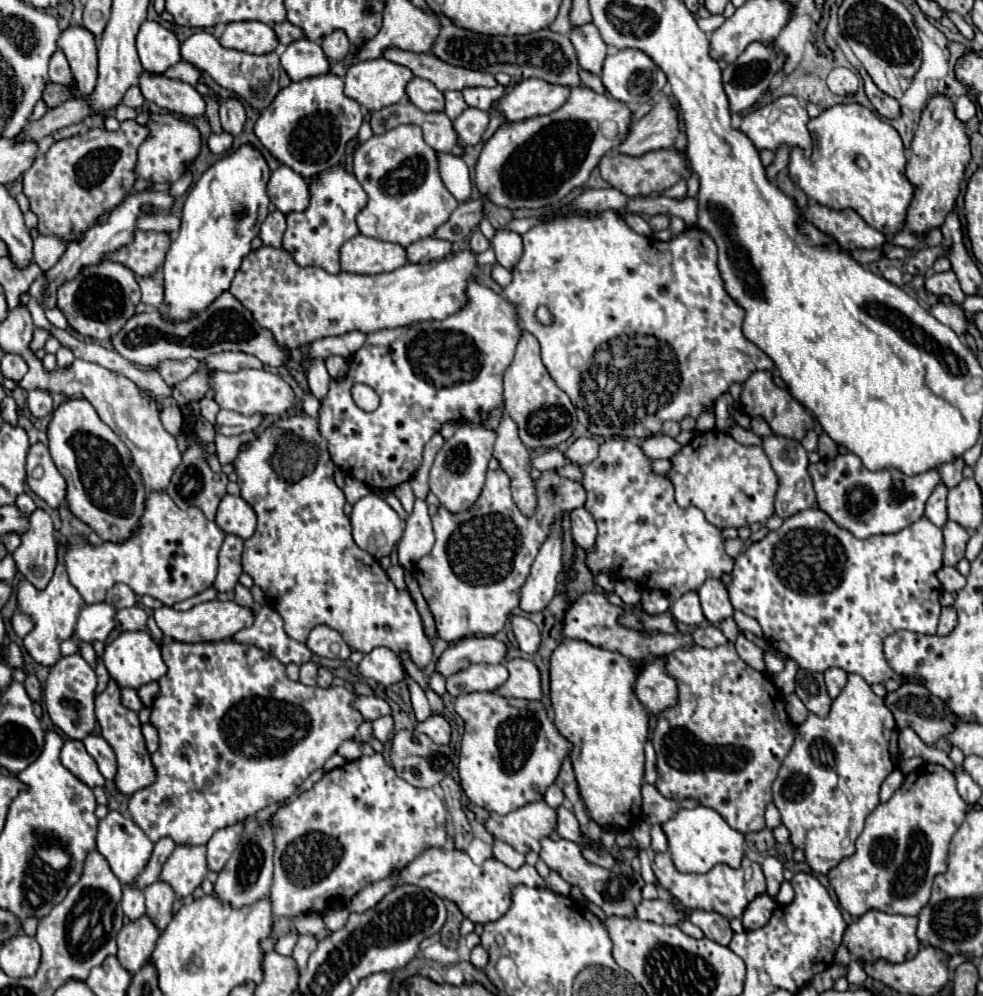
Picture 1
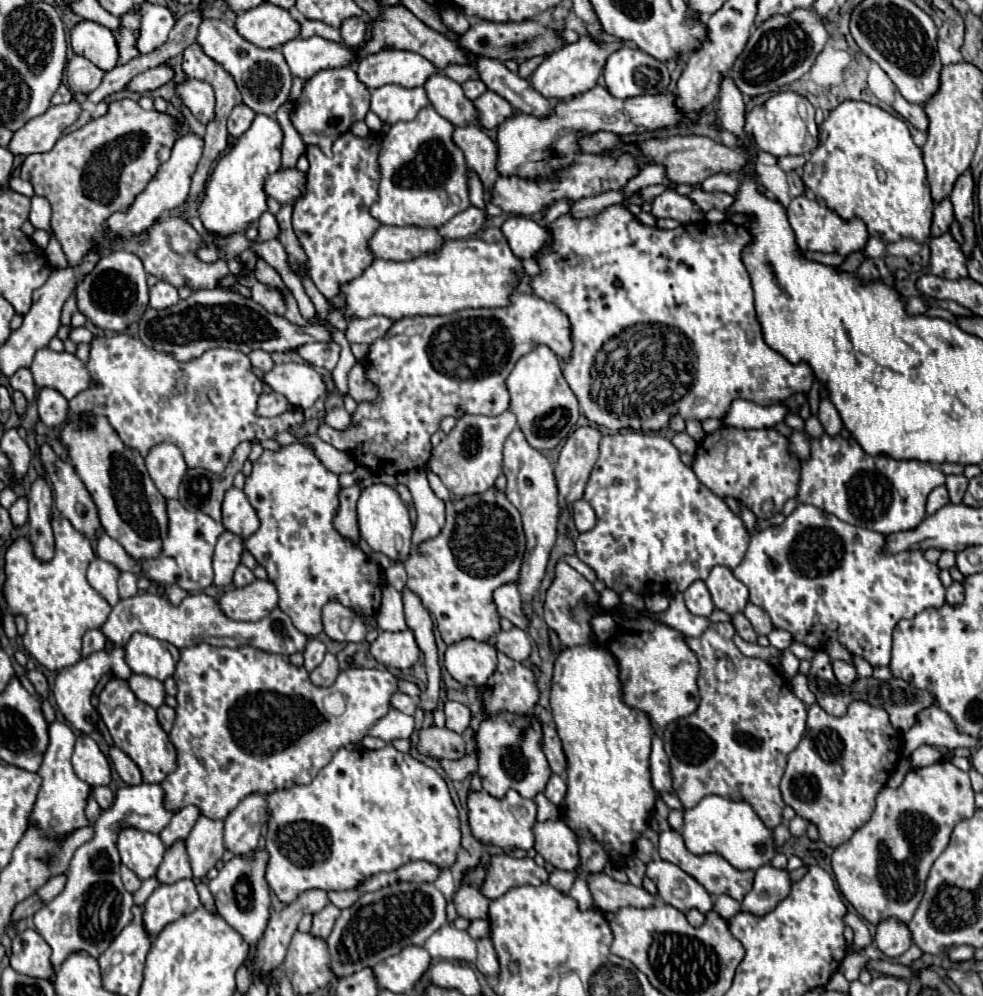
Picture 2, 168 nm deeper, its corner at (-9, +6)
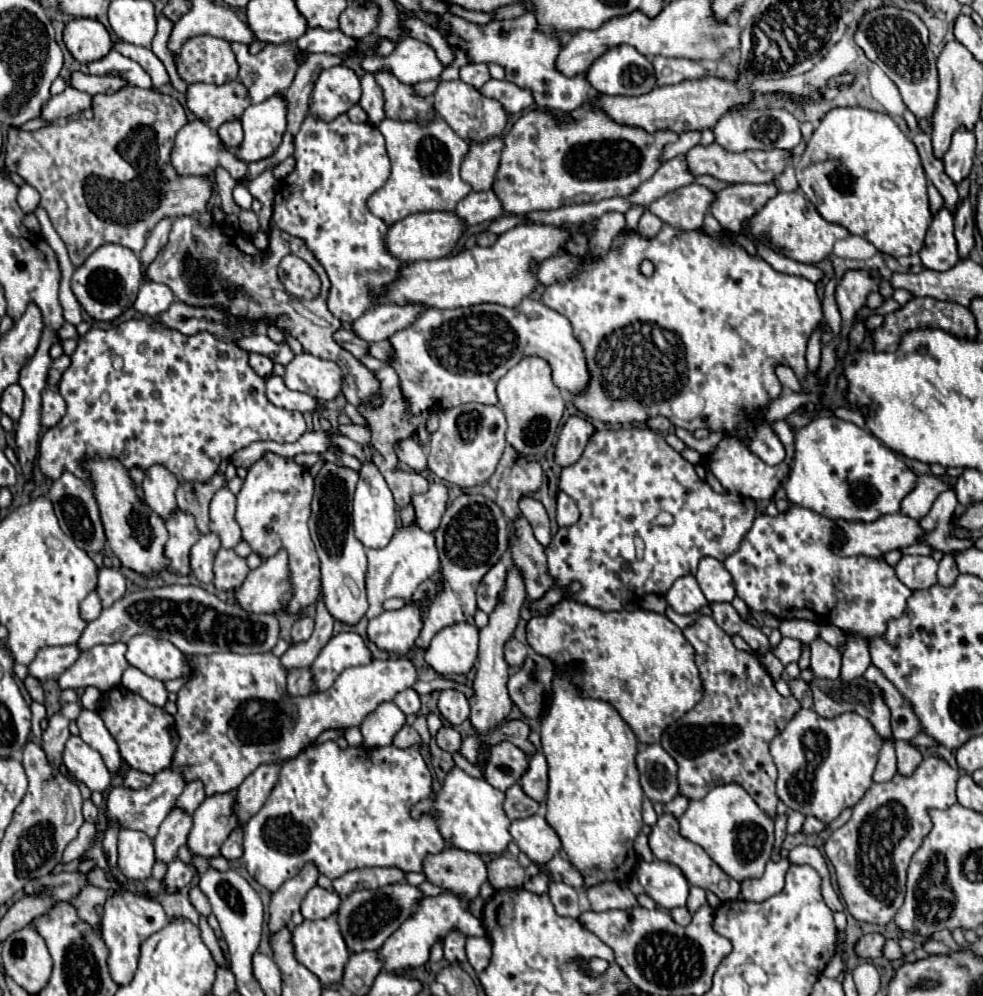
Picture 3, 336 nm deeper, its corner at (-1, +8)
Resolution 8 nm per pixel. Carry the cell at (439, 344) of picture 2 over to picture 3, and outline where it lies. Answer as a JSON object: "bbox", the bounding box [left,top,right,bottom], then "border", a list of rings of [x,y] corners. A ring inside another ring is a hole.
{"bbox":[390,297,590,413],"border":[[[530,297],[514,309],[492,303],[444,311],[430,307],[422,311],[410,327],[394,333],[390,343],[396,351],[390,363],[400,377],[410,413],[430,409],[434,401],[438,407],[456,407],[470,401],[498,405],[498,379],[524,355],[536,355],[548,361],[552,367],[552,381],[560,391],[580,395],[590,381],[584,349],[578,339],[574,339],[570,321]],[[528,313],[540,313],[540,319],[532,321],[526,317]]]}

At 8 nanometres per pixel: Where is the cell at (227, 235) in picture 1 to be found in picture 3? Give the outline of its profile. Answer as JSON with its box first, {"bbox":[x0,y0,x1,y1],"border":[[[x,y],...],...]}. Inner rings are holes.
{"bbox":[234,95,288,163],"border":[[[272,95],[262,103],[250,105],[240,123],[244,127],[244,141],[234,151],[238,159],[250,163],[274,153],[286,131],[288,101],[284,95]]]}

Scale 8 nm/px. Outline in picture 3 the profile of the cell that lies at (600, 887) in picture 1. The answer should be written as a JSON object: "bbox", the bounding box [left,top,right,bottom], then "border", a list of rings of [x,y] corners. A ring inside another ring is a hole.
{"bbox":[510,813,560,865],"border":[[[534,813],[526,819],[516,819],[510,825],[510,835],[518,843],[520,851],[524,851],[530,861],[544,865],[560,851],[560,839],[556,831],[546,823],[544,815]]]}

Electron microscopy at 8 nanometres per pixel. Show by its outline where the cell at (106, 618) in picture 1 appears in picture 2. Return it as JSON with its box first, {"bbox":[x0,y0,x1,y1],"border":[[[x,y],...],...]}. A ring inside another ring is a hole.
{"bbox":[82,629,106,657],"border":[[[90,629],[84,633],[82,637],[82,657],[102,651],[106,645],[106,635],[102,633],[102,629]]]}

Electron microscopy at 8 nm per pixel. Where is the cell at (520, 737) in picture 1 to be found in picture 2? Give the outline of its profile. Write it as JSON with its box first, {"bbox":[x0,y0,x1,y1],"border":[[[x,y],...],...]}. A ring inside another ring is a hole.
{"bbox":[476,711,552,799],"border":[[[498,711],[488,715],[476,733],[476,757],[478,757],[478,777],[486,793],[496,799],[504,799],[510,789],[518,791],[522,797],[534,799],[546,789],[552,775],[548,759],[542,749],[542,727],[536,715],[514,715],[508,711]]]}

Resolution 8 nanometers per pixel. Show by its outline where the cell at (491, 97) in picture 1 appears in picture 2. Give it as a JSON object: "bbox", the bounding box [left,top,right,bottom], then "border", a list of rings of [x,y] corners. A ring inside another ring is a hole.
{"bbox":[444,67,480,83],"border":[[[446,67],[444,71],[450,79],[454,79],[456,83],[464,83],[470,79],[480,79],[480,73],[474,67]]]}

